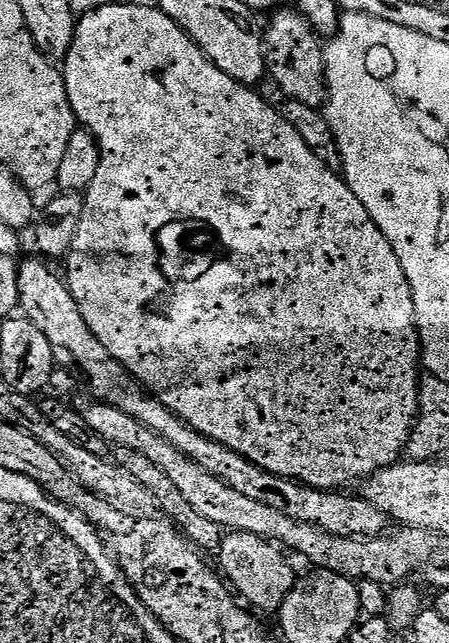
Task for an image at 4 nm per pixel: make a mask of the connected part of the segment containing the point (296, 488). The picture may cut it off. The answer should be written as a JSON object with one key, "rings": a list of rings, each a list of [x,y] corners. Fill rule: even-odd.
{"rings":[[[287,476],[275,477],[274,483],[276,509],[290,518],[313,524],[315,528],[332,532],[336,536],[379,536],[389,527],[389,517],[385,516],[382,510],[378,510],[378,506],[359,495],[343,496],[345,493],[340,490],[310,488],[306,484],[288,479]]]}

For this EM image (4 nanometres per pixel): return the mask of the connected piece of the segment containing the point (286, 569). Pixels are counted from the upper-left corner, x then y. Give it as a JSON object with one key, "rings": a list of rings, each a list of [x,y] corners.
{"rings":[[[229,531],[225,536],[228,537],[220,544],[219,571],[223,579],[237,593],[240,591],[253,609],[261,608],[264,612],[279,613],[286,594],[296,585],[298,579],[297,573],[292,573],[287,558],[283,556],[285,553],[273,541],[249,532]]]}

